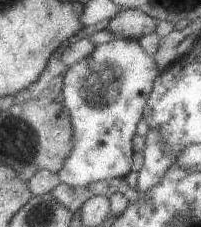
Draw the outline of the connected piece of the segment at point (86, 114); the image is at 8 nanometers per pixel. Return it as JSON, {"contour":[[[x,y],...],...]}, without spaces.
{"contour":[[[123,37],[104,45],[97,45],[89,56],[69,67],[63,85],[63,104],[71,113],[75,129],[75,148],[59,172],[63,183],[74,187],[86,187],[102,180],[125,177],[133,170],[136,155],[133,150],[133,138],[137,134],[137,124],[144,118],[148,98],[161,73],[155,58],[143,48],[140,40]]]}

